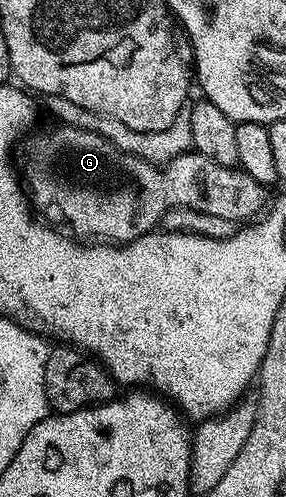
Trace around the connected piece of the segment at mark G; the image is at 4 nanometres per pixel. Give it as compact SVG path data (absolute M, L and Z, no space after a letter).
M61 123L53 125L53 129L44 129L41 133L33 132L23 142L25 145L20 153L20 161L18 153L18 169L26 182L31 208L53 226L63 226L62 223L65 221L69 225L67 228L77 238L91 239L96 243L124 245L128 241L138 239L144 233L153 232L159 226L156 224L172 208L176 211L190 208L193 214L205 213L203 216L208 219L217 217L220 221L248 223L265 208L269 200L269 190L266 186L255 181L243 169L219 165L206 159L206 155L201 153L191 151L180 154L161 167L159 164L152 164L146 159L119 150L114 143L110 143L94 131L79 130L78 127Z

